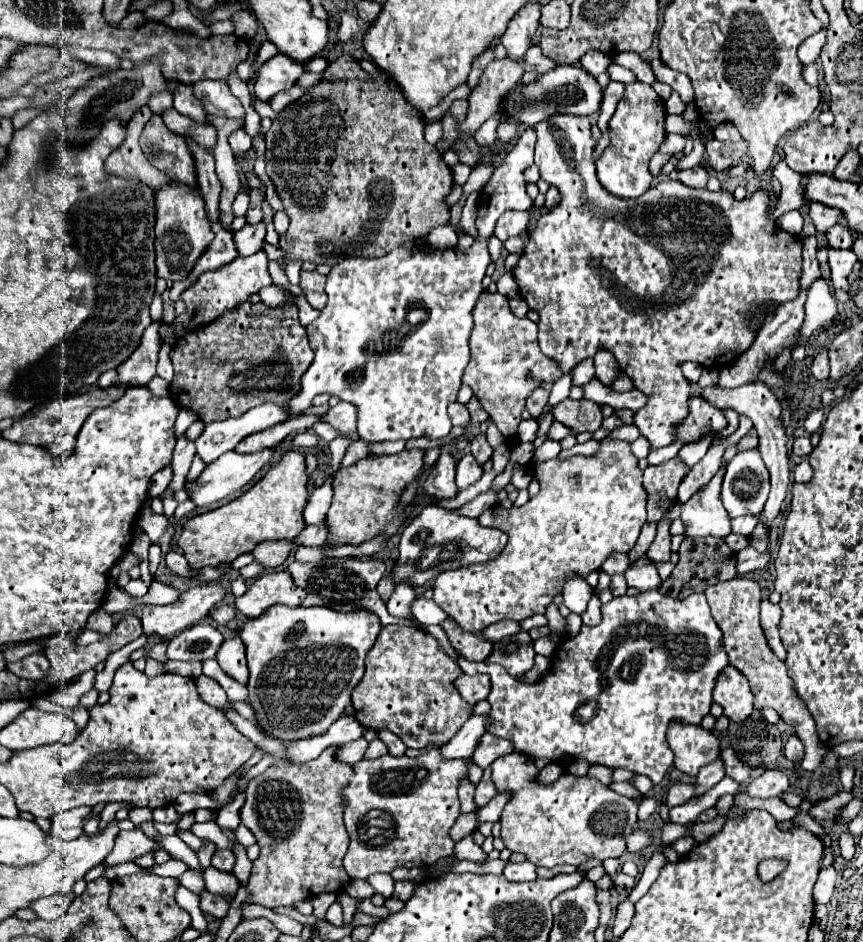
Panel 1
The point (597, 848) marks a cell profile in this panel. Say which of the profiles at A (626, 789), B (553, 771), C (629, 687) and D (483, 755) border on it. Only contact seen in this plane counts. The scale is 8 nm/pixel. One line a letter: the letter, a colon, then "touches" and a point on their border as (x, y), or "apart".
A: touches (621, 794)
B: touches (548, 783)
C: touches (525, 754)
D: touches (500, 756)

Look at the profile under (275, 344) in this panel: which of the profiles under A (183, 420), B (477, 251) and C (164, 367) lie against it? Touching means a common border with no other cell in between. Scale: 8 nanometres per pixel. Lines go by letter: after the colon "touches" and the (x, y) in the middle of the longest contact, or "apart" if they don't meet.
A: touches (192, 411)
B: touches (272, 401)
C: touches (172, 362)

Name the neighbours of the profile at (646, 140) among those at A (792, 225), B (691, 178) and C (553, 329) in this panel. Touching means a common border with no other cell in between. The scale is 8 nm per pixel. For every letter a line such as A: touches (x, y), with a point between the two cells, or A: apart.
A: apart
B: apart
C: touches (609, 191)

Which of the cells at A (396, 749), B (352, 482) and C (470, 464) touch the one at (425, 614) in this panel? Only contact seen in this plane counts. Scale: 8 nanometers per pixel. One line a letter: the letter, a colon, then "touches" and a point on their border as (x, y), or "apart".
A: apart
B: apart
C: apart

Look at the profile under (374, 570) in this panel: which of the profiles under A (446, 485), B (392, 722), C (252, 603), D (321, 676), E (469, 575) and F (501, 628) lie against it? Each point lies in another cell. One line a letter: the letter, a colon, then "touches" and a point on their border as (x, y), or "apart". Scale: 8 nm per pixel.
A: apart
B: touches (393, 624)
C: touches (296, 585)
D: touches (345, 612)
E: apart
F: apart

